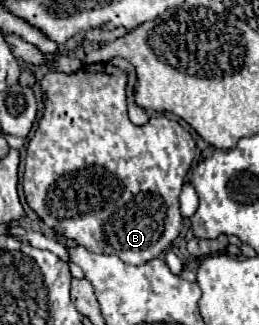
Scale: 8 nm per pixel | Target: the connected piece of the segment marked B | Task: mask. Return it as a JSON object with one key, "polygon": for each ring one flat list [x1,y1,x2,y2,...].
{"polygon":[[113,64,83,66,75,74,49,72,41,80,41,90,47,94,45,114,27,146,23,176,29,208,49,228,95,254,115,254,135,266,161,258,183,226,179,194,195,160,191,134,165,116,159,116,157,126,133,126,127,116,127,74]]}

